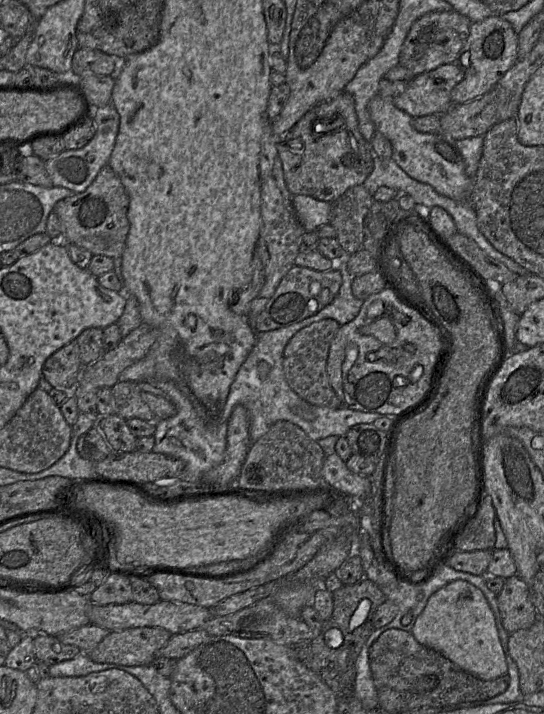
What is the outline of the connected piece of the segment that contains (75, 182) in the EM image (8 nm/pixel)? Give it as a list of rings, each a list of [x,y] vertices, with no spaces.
[[[110,103],[94,109],[92,119],[96,125],[96,132],[84,147],[64,150],[44,160],[45,168],[54,186],[66,187],[75,193],[83,192],[93,182],[99,171],[109,163],[119,130],[120,116],[113,104]]]

